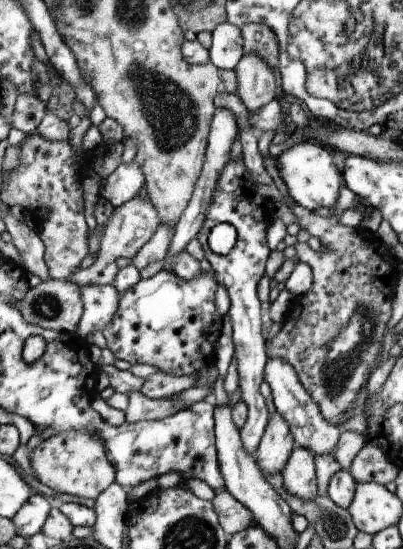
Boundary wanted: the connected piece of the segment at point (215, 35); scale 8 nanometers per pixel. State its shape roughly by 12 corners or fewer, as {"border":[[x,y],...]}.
{"border":[[240,28],[210,32],[209,62],[234,70],[244,54]]}

